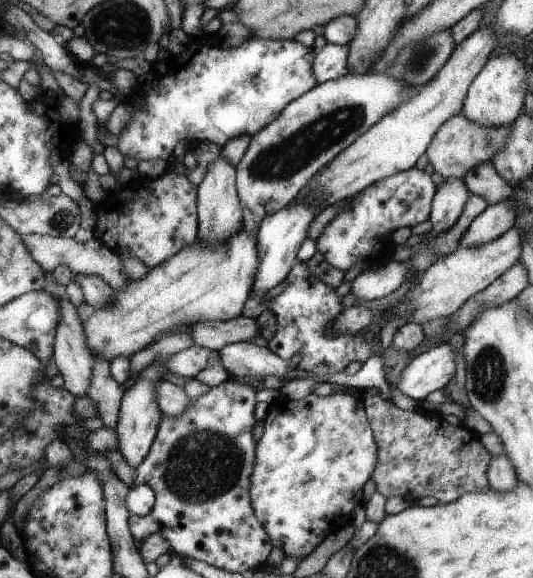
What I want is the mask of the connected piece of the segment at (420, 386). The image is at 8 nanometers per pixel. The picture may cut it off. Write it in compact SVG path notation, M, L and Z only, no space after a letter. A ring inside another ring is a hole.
M441 342L417 354L402 370L396 387L411 399L425 400L429 393L445 388L452 381L456 375L456 357L454 347Z

